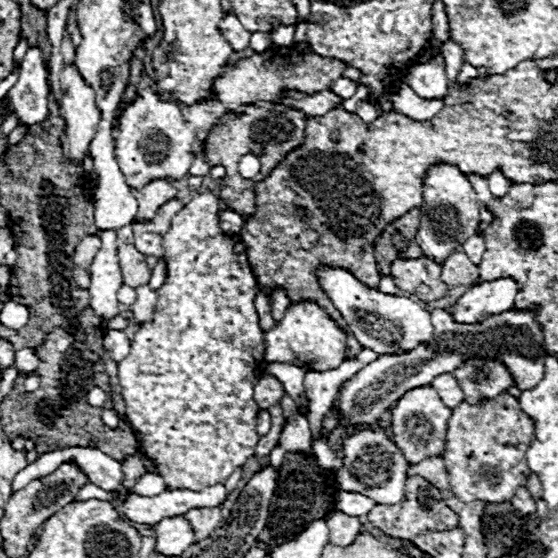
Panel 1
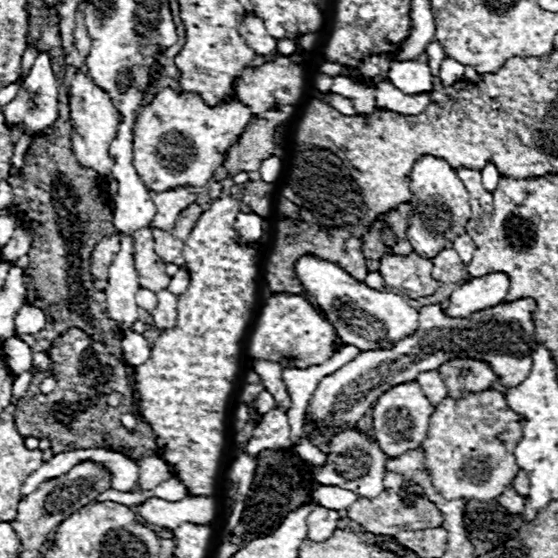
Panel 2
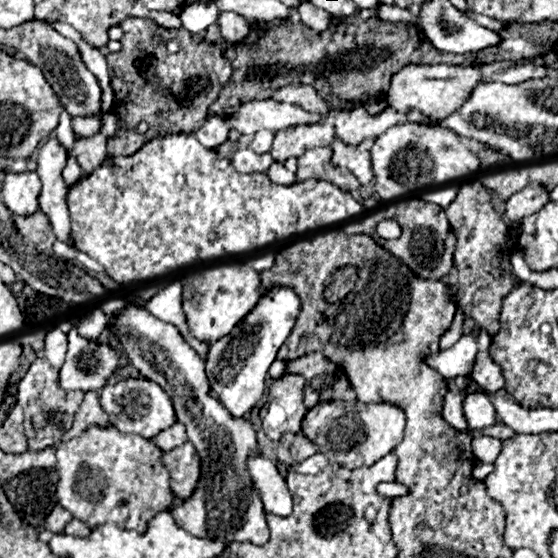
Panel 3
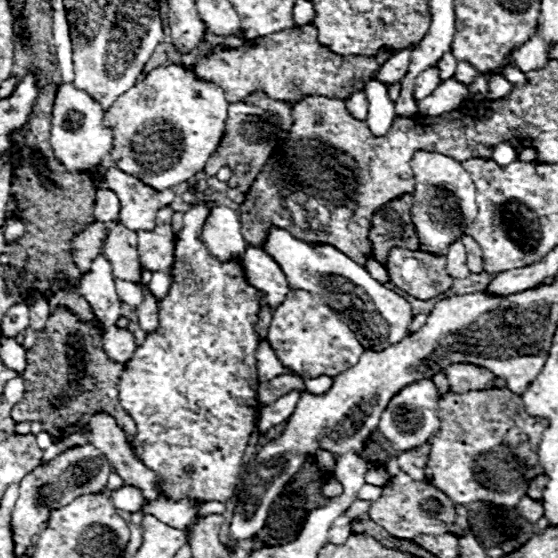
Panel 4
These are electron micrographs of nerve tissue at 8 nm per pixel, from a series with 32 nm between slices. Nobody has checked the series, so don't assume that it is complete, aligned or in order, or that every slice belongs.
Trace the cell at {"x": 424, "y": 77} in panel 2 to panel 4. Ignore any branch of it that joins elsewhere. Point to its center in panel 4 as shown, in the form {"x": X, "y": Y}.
{"x": 427, "y": 81}

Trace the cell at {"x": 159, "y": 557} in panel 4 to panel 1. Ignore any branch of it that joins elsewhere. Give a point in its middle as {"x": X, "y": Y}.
{"x": 172, "y": 536}

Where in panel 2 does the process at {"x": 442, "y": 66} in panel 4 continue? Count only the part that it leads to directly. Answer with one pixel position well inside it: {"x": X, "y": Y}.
{"x": 434, "y": 52}

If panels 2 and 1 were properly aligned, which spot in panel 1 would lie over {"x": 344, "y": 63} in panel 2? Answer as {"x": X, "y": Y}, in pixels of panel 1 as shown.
{"x": 368, "y": 68}

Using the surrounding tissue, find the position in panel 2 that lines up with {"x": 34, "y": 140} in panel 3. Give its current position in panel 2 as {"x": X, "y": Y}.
{"x": 137, "y": 526}

